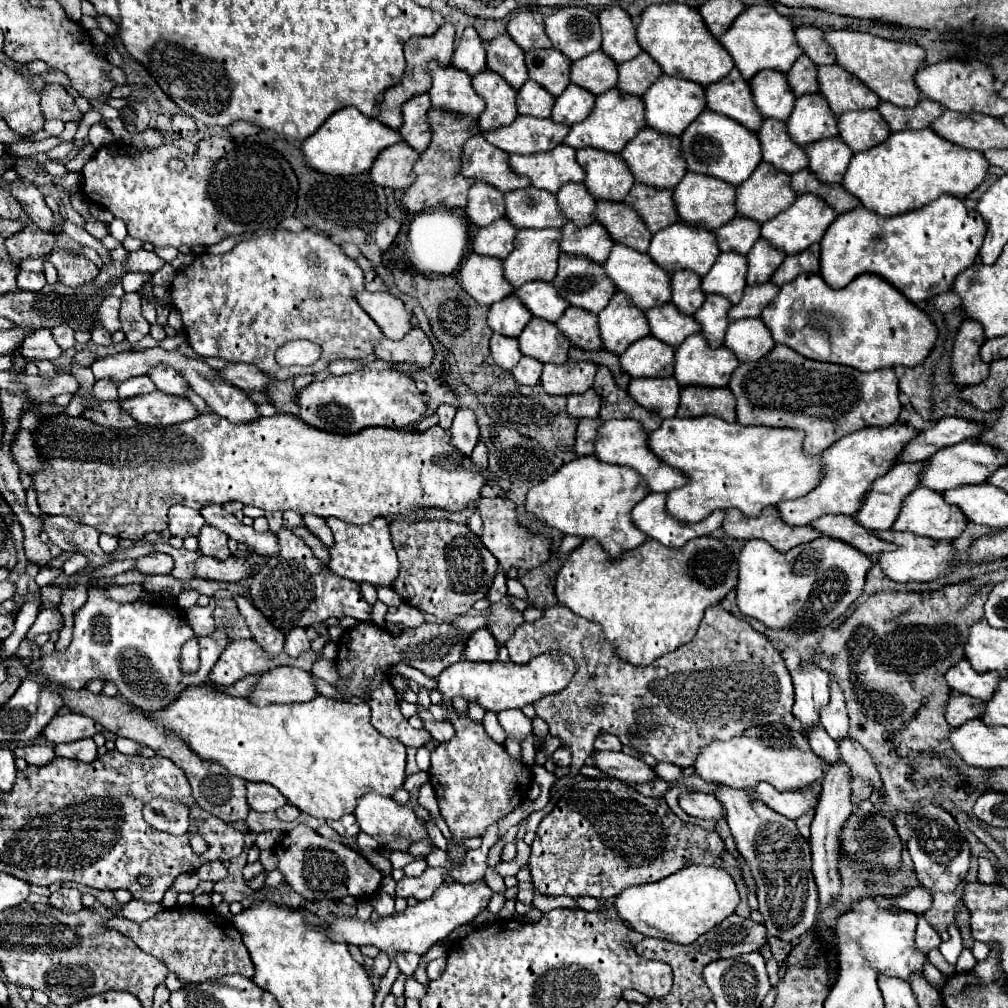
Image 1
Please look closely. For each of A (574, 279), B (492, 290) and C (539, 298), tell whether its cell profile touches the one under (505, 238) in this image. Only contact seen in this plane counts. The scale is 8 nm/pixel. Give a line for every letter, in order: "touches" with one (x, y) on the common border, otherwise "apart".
A: apart
B: touches (486, 256)
C: apart

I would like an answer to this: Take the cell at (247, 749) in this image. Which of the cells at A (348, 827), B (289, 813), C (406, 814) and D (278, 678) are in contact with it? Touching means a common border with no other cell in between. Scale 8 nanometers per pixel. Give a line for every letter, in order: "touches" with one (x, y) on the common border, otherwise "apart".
A: touches (339, 817)
B: touches (295, 806)
C: touches (370, 792)
D: touches (281, 702)

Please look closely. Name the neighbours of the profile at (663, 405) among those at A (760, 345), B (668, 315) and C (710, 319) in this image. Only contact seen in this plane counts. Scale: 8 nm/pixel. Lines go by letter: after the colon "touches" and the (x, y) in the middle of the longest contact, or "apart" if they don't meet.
A: apart
B: apart
C: apart

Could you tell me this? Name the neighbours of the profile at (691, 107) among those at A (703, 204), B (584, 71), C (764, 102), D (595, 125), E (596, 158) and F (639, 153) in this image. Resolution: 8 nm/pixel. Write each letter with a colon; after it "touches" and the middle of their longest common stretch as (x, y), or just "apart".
A: apart
B: apart
C: apart
D: touches (643, 110)
E: apart
F: touches (661, 132)

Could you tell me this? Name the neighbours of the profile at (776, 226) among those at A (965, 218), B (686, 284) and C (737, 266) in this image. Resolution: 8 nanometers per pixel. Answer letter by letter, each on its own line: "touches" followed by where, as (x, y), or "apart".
A: touches (827, 228)
B: apart
C: apart

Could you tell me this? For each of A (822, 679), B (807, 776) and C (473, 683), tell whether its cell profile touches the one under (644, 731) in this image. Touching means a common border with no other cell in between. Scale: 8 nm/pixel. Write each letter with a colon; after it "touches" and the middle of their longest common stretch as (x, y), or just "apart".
A: touches (794, 698)
B: touches (739, 733)
C: touches (542, 654)

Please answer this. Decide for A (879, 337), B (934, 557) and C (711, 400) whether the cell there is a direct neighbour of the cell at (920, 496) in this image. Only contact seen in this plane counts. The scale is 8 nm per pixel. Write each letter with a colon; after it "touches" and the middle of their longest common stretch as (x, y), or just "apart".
A: apart
B: touches (921, 535)
C: apart

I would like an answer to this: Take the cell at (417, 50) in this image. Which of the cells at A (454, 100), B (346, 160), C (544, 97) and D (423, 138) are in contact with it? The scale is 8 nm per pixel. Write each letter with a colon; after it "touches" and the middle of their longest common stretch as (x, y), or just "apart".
A: touches (429, 73)
B: touches (386, 125)
C: apart
D: touches (403, 104)

